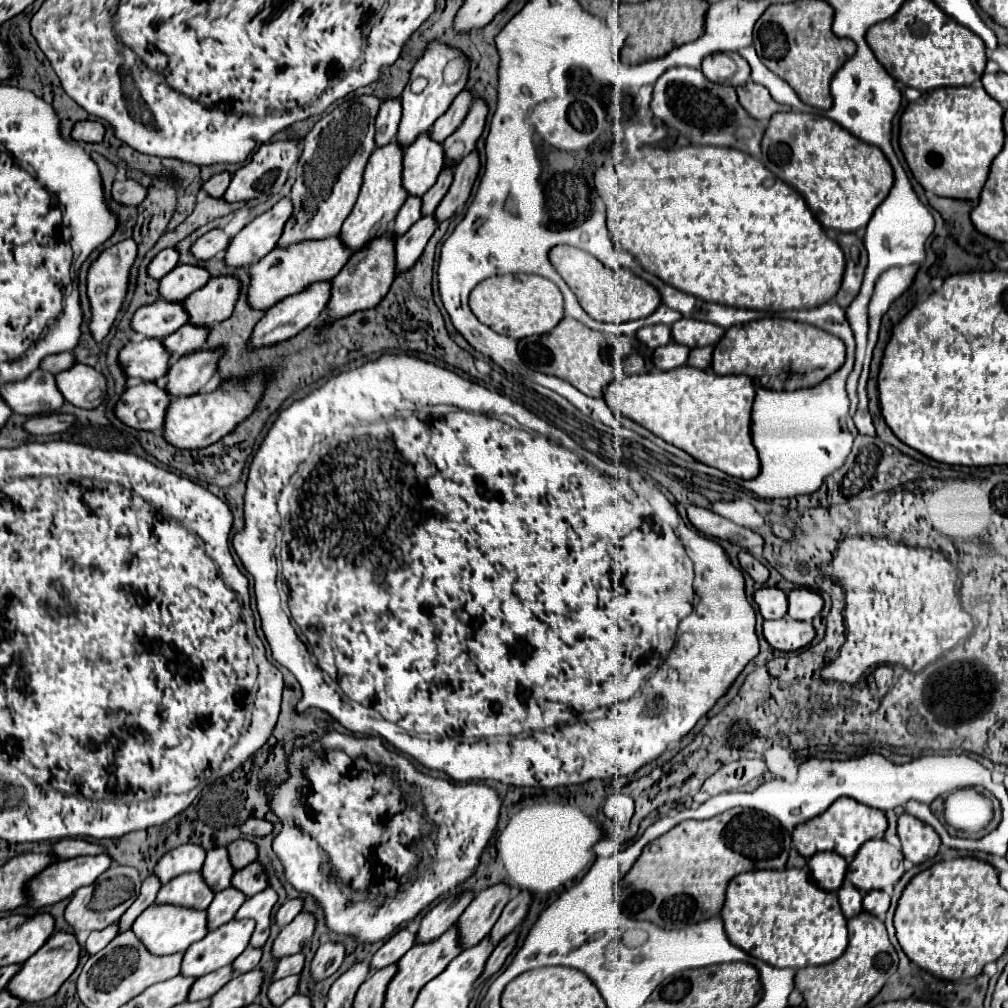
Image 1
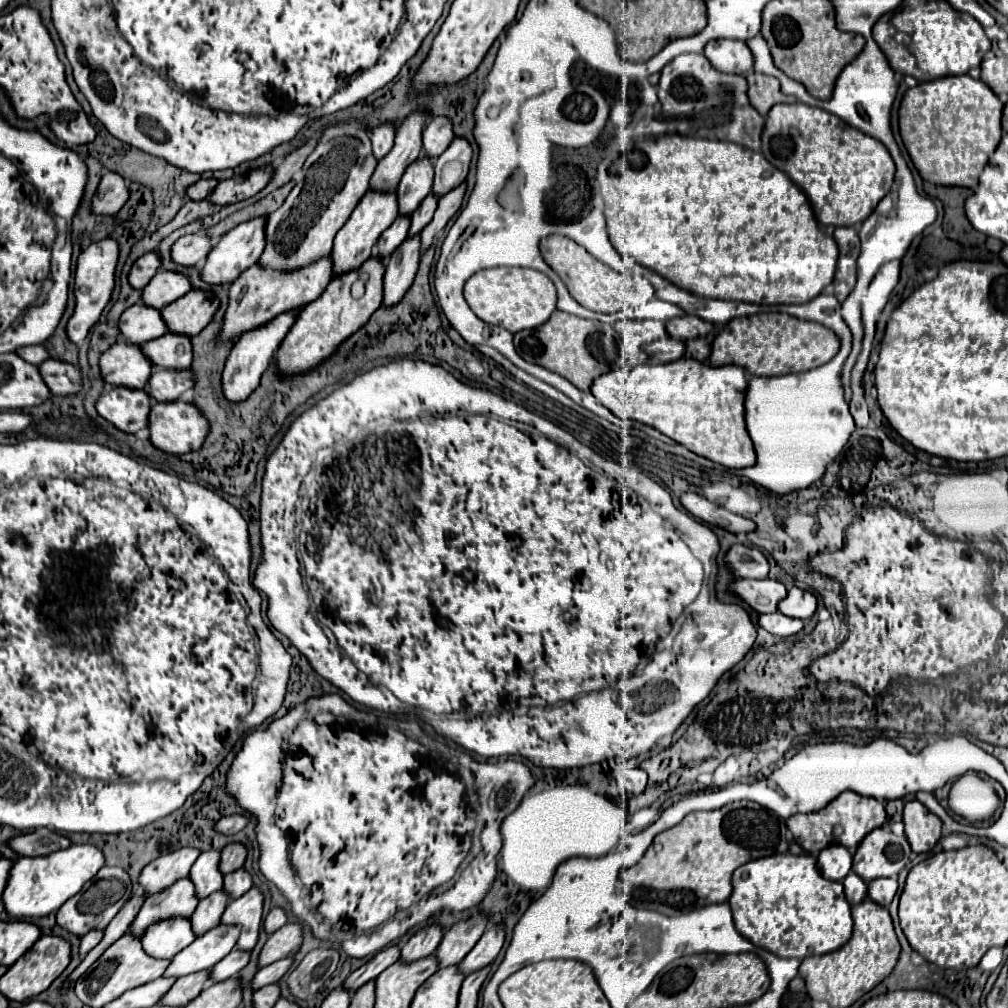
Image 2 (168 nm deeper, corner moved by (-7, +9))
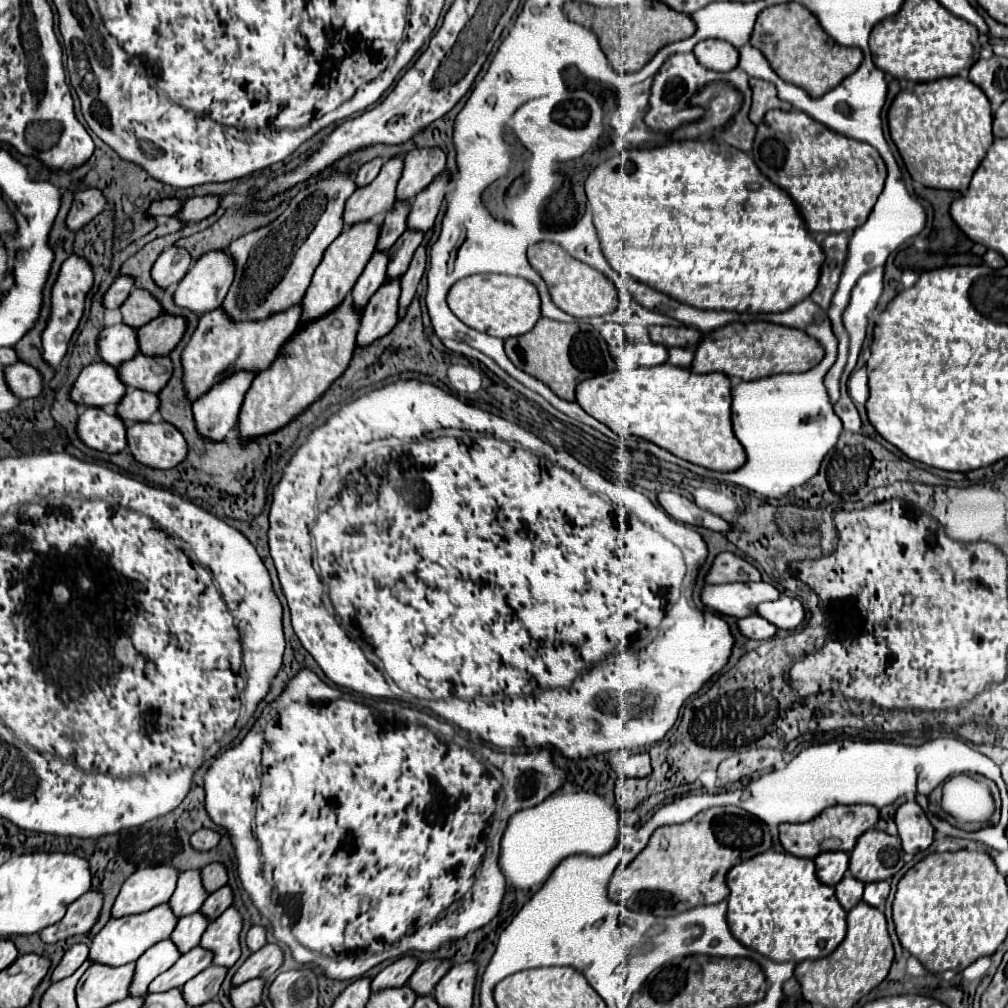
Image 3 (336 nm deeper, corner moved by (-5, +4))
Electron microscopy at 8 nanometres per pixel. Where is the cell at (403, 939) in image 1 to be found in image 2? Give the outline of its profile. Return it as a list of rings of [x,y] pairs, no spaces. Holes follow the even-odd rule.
[[[388,945],[382,951],[378,951],[368,963],[364,963],[360,969],[350,973],[350,977],[344,981],[344,987],[354,993],[360,985],[364,985],[370,979],[376,979],[386,967],[396,963],[400,959],[400,947],[398,945]]]

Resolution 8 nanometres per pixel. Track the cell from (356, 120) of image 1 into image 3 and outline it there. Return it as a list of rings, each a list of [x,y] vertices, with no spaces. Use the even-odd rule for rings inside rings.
[[[332,174],[330,178],[318,180],[296,194],[272,224],[250,232],[228,246],[226,252],[234,260],[236,276],[222,308],[230,320],[266,320],[270,314],[278,314],[300,304],[324,250],[344,230],[342,210],[354,190],[356,184],[346,174]]]

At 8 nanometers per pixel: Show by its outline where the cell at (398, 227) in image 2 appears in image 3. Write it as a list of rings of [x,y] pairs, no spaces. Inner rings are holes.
[[[374,252],[370,262],[366,264],[362,276],[358,278],[356,286],[352,288],[352,304],[356,310],[364,310],[370,296],[384,284],[386,264],[388,264],[388,254],[386,252]]]

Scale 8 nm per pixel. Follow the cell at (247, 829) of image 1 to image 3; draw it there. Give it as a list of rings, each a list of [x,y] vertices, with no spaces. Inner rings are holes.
[[[198,830],[190,836],[190,844],[194,850],[210,850],[218,844],[218,840],[220,840],[220,836],[212,830]]]

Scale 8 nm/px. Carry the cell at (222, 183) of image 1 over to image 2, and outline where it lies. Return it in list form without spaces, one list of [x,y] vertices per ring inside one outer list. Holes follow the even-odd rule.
[[[200,179],[188,189],[188,199],[206,199],[216,189],[216,179]]]

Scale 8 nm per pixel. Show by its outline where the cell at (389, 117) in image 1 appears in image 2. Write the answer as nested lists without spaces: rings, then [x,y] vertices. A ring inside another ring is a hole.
[[[386,121],[386,123],[378,123],[374,129],[372,129],[372,149],[374,149],[374,155],[376,159],[382,159],[394,145],[394,135],[396,135],[396,123],[392,121]]]

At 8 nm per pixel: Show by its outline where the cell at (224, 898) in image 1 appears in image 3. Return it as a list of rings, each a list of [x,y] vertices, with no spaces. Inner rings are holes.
[[[200,912],[190,914],[186,918],[180,918],[174,932],[170,934],[170,940],[174,940],[174,946],[178,946],[178,952],[190,952],[194,946],[198,946],[204,930],[208,926],[208,920]]]

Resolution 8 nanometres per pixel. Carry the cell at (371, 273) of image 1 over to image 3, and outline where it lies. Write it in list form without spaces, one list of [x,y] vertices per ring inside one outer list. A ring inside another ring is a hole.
[[[346,298],[334,312],[304,326],[296,336],[286,340],[274,364],[252,380],[244,396],[238,414],[238,432],[242,444],[248,444],[254,440],[254,436],[278,432],[278,428],[290,424],[290,420],[300,416],[310,404],[314,404],[314,400],[322,398],[322,392],[326,392],[326,388],[330,388],[330,384],[342,376],[346,364],[350,364],[360,318],[360,312],[354,310],[350,298]]]

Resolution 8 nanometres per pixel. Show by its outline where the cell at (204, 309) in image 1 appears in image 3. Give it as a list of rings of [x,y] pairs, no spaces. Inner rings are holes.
[[[160,314],[150,324],[138,328],[138,346],[144,356],[168,356],[186,330],[184,318]]]

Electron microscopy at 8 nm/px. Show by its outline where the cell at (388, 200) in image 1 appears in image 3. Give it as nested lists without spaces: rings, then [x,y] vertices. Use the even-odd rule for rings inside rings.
[[[362,222],[358,226],[342,230],[342,234],[328,246],[320,266],[314,272],[310,288],[306,290],[306,296],[302,298],[302,316],[300,316],[298,330],[302,326],[326,316],[328,312],[334,312],[334,308],[338,308],[338,304],[348,296],[348,292],[354,288],[358,276],[364,272],[364,266],[368,264],[368,260],[374,254],[378,232],[380,232],[380,228],[374,222]]]

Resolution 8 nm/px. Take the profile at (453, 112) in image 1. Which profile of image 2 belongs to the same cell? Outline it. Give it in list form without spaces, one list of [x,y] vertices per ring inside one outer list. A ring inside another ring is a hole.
[[[434,117],[426,131],[422,133],[422,141],[424,141],[424,155],[436,159],[438,155],[444,153],[444,149],[450,145],[450,141],[454,139],[454,131],[452,131],[452,119],[450,117]]]

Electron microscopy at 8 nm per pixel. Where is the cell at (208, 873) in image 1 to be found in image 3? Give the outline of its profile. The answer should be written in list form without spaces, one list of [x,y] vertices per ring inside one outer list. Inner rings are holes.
[[[186,870],[178,876],[178,884],[176,884],[176,890],[174,890],[168,906],[174,912],[174,916],[184,918],[188,914],[198,912],[198,908],[204,904],[206,896],[208,896],[208,892],[202,888],[198,870]]]

